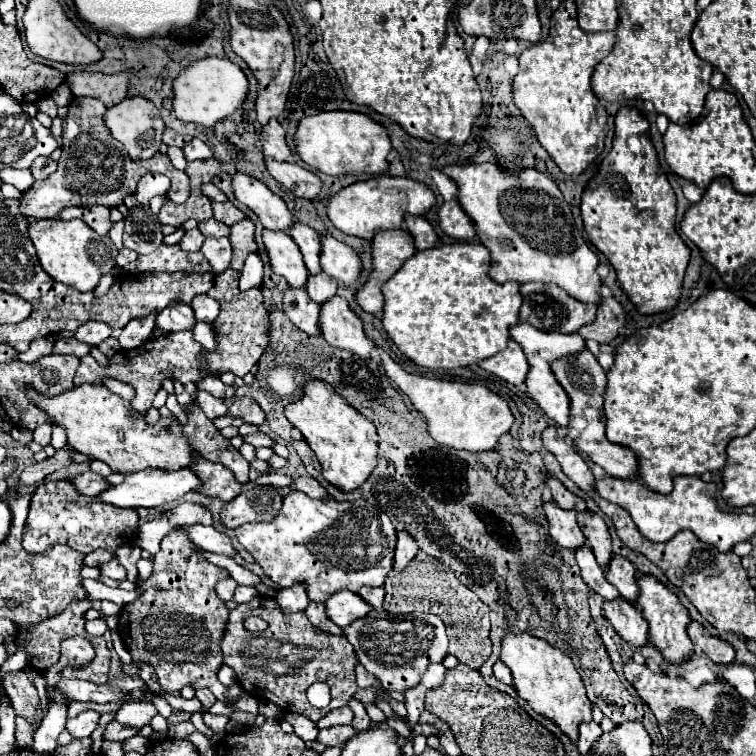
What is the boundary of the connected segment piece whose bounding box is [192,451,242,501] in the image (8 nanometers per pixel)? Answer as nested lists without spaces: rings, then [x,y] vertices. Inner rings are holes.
[[[193,451],[193,469],[198,469],[198,475],[202,477],[202,487],[200,493],[210,495],[210,497],[220,497],[224,501],[232,501],[232,497],[238,497],[242,493],[242,483],[238,483],[232,477],[230,469],[224,469],[220,463],[210,463],[206,461],[198,452]]]

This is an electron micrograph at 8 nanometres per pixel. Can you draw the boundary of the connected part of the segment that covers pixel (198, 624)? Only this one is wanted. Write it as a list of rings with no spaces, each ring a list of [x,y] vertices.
[[[172,529],[154,557],[154,571],[142,585],[142,595],[128,603],[120,613],[122,639],[134,661],[154,665],[164,691],[180,691],[184,685],[194,689],[208,687],[218,701],[226,701],[226,691],[216,673],[224,665],[220,641],[230,615],[226,603],[216,595],[216,585],[230,573],[210,563],[192,545],[184,529]]]

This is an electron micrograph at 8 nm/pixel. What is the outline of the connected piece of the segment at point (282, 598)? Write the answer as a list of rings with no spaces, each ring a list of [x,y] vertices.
[[[296,583],[288,589],[280,589],[276,595],[278,605],[286,611],[286,613],[296,613],[296,611],[304,611],[310,601],[308,601],[308,593],[306,593],[306,585],[304,583]]]

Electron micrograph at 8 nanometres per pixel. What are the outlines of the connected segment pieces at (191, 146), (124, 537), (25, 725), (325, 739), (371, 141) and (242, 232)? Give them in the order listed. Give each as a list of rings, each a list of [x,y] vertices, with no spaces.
[[[192,139],[184,149],[184,155],[188,161],[194,161],[194,159],[208,159],[208,157],[214,157],[212,153],[212,147],[206,145],[202,139]]]
[[[60,479],[52,483],[42,483],[36,487],[30,499],[30,513],[24,525],[22,547],[28,553],[42,553],[52,545],[64,543],[80,553],[92,553],[96,549],[110,551],[116,555],[116,549],[130,543],[140,523],[136,509],[116,509],[116,505],[104,505],[96,497],[84,497],[76,493],[72,481]]]
[[[16,717],[15,739],[18,748],[32,749],[34,734],[30,731],[30,725],[26,719]]]
[[[334,725],[334,727],[322,729],[316,739],[322,741],[326,747],[336,747],[336,745],[346,743],[354,733],[356,731],[352,729],[352,725]]]
[[[324,111],[312,117],[304,117],[296,131],[298,155],[312,169],[326,175],[382,175],[388,171],[388,153],[392,141],[384,125],[376,123],[366,113],[356,111]]]
[[[244,219],[240,223],[234,223],[232,225],[232,231],[230,231],[230,241],[232,241],[232,263],[230,267],[240,271],[246,257],[252,253],[252,251],[258,251],[258,245],[256,245],[256,239],[254,239],[254,223],[250,219]]]

